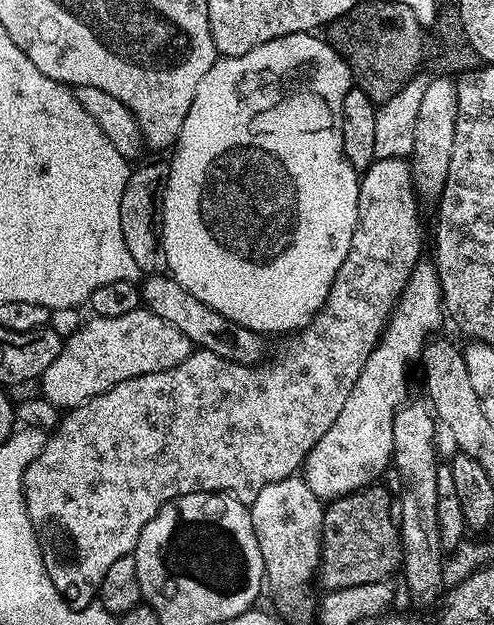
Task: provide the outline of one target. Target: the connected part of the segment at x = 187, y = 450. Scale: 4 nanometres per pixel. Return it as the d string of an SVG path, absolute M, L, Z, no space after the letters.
M382 158L375 160L369 169L363 170L358 191L358 219L354 227L354 235L350 243L350 251L346 251L346 259L342 267L338 267L338 275L330 287L330 295L320 310L312 316L312 322L303 329L285 336L284 341L276 349L276 358L263 363L243 365L230 359L214 355L205 349L196 349L186 359L166 371L154 371L150 375L138 375L134 379L126 379L110 391L92 397L86 403L67 410L61 416L60 424L51 430L44 450L26 467L24 472L24 502L30 515L30 523L36 532L40 550L44 556L44 569L50 575L54 587L64 596L74 609L84 609L97 600L100 584L106 575L110 563L117 559L135 554L136 544L142 535L142 527L158 515L158 511L167 501L173 501L184 493L231 493L240 501L250 503L270 483L278 483L278 479L293 476L303 466L306 455L330 431L334 419L346 403L350 391L354 391L354 383L358 383L358 375L362 375L362 367L366 367L366 359L370 359L370 351L379 343L384 334L388 318L396 308L400 292L406 287L412 268L422 260L420 251L424 247L424 225L420 222L420 205L416 186L412 180L412 167L405 158Z

